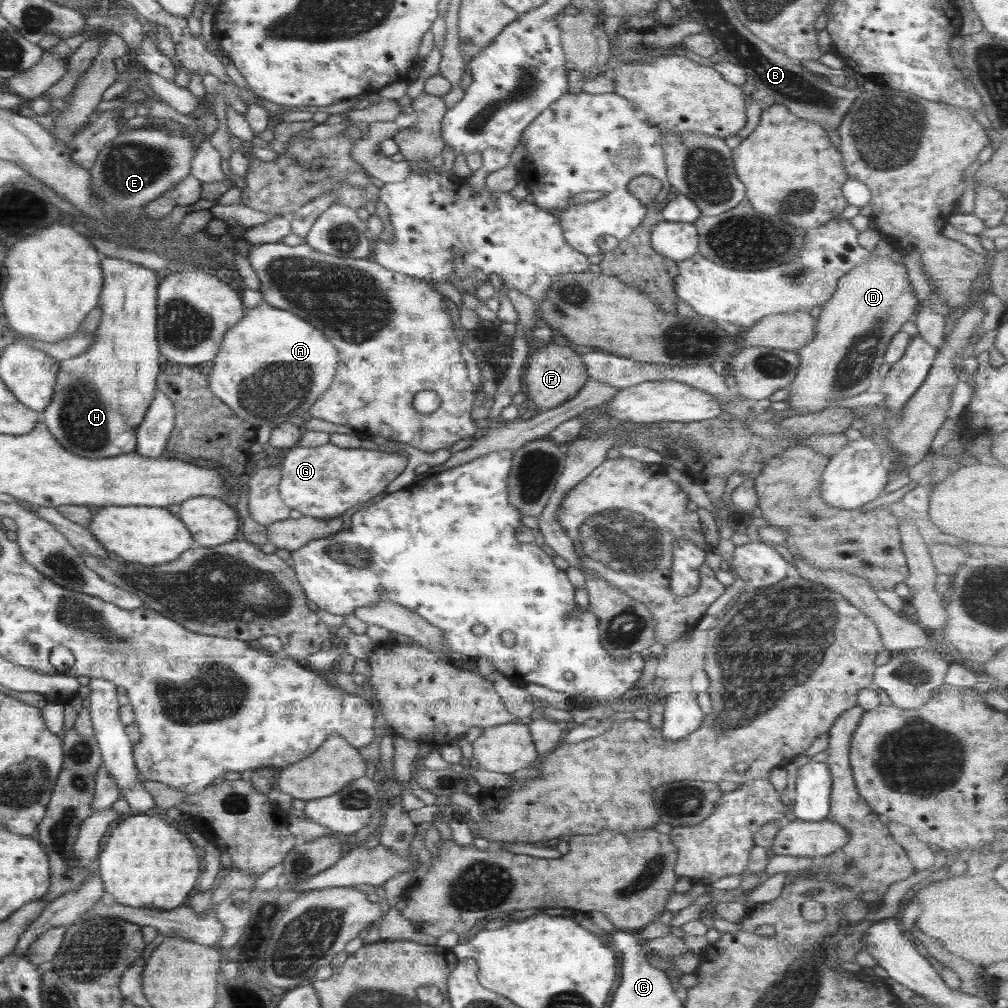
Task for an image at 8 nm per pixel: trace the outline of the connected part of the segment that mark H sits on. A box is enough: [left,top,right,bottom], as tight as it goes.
[40,256,162,459]

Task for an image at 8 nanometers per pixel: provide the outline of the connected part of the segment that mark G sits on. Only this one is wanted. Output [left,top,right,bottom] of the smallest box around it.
[279,443,408,518]

